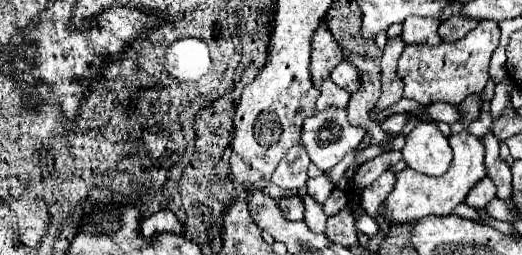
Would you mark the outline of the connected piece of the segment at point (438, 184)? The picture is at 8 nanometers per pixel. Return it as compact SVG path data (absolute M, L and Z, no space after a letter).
M458 133L450 137L450 147L454 149L454 159L450 169L440 177L428 177L424 173L416 173L410 167L400 171L396 175L394 191L386 197L386 201L380 207L380 217L384 217L390 223L412 223L428 215L448 215L454 211L458 203L464 201L468 191L486 177L484 171L484 143L480 137L474 137L470 133Z

